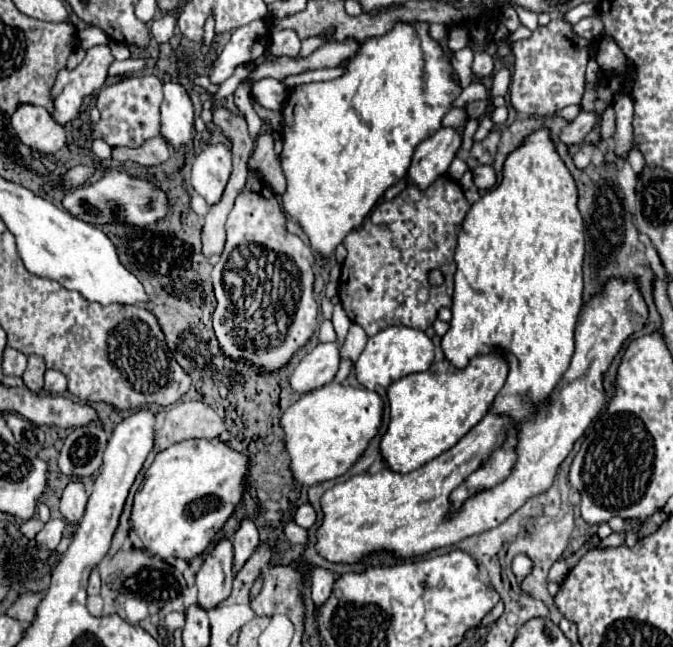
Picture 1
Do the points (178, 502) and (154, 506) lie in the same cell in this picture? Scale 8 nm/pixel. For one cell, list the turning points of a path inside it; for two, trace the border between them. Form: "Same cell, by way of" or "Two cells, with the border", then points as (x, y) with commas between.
Same cell, by way of (166, 503)

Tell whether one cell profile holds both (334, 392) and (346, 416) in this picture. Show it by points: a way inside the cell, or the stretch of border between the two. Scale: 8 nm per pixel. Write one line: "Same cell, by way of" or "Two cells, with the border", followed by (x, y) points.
Same cell, by way of (350, 413)

